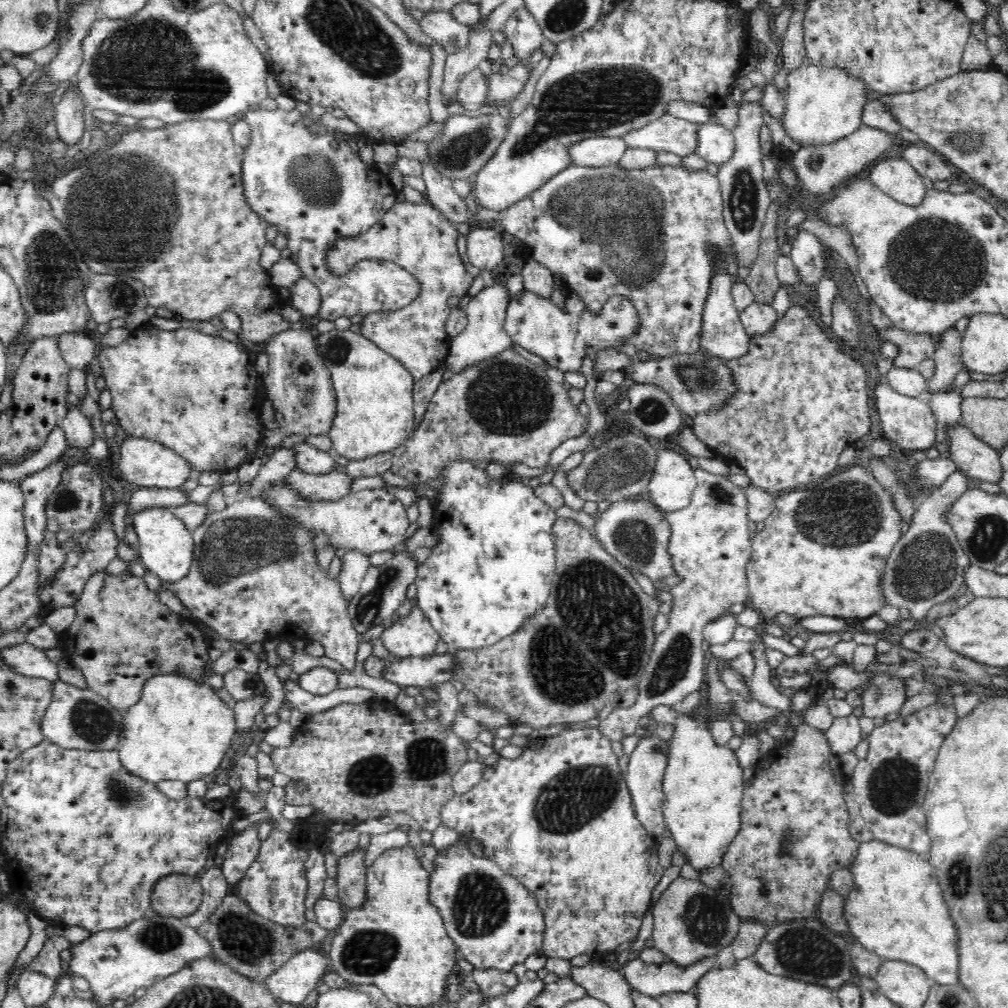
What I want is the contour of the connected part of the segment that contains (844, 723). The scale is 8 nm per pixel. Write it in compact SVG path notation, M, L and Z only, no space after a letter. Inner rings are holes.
M852 714L834 717L832 724L822 733L834 755L853 752L861 739L859 716Z

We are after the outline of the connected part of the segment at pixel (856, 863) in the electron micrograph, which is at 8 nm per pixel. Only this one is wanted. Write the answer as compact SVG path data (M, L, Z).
M875 838L859 843L856 858L850 866L854 888L845 896L844 917L849 931L869 952L876 953L882 960L902 960L914 964L933 984L955 986L959 983L958 927L948 914L936 882L936 872L928 862L917 852L890 846Z

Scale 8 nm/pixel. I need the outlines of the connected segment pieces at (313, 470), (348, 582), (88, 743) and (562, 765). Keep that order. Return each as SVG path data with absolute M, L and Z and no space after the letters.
M300 442L295 444L294 448L296 448L297 468L301 472L322 475L340 469L335 454L323 452L322 448L317 448L312 443Z
M354 548L345 550L340 558L342 568L340 568L340 574L338 574L337 579L340 587L342 587L344 597L348 600L357 591L359 582L370 566L370 560L369 556Z
M60 678L51 683L51 699L41 716L39 729L44 739L50 739L63 748L79 750L117 749L123 715L100 693L86 688L78 688Z
M595 722L582 728L568 729L556 736L540 739L524 746L518 758L498 758L492 766L485 765L480 780L473 784L466 792L454 793L439 810L439 824L459 832L464 838L474 838L482 842L483 851L504 872L510 873L518 879L534 895L539 910L543 916L543 931L541 932L541 953L550 958L572 958L586 954L590 957L599 957L614 951L618 945L634 942L644 914L650 908L652 891L663 875L663 867L658 863L657 840L638 820L629 787L625 777L618 768L618 756L613 753L610 737L606 737Z

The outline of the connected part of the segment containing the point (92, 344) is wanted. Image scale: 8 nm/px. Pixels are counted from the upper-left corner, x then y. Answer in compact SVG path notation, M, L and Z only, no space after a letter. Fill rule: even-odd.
M61 332L54 336L57 339L57 349L61 359L70 367L85 370L95 358L98 343L82 332Z

